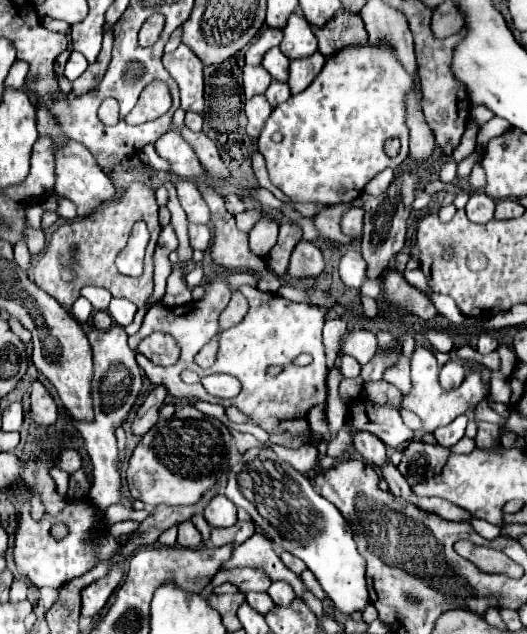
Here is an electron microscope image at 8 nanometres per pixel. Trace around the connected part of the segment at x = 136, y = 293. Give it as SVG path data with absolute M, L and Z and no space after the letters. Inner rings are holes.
M132 183L120 197L112 199L102 209L94 211L90 217L84 217L84 219L78 219L72 223L70 221L60 223L60 227L52 233L48 247L40 253L40 257L34 263L34 283L66 309L70 309L72 303L80 297L80 289L84 285L106 287L112 293L112 297L124 297L124 299L136 303L138 307L142 307L152 293L152 253L154 253L160 231L162 231L162 227L158 221L158 205L156 205L154 191L144 183ZM138 219L144 219L148 223L148 231L150 231L150 240L144 259L144 272L140 277L126 277L126 275L118 273L114 260L119 250L126 246L134 221L138 221ZM72 245L78 245L78 251L76 251L78 261L74 265L68 261L72 255L72 251L70 251ZM58 263L74 267L76 279L70 283L62 281Z

